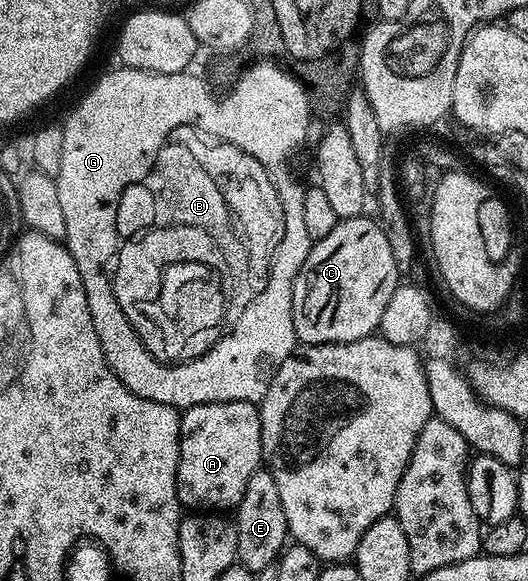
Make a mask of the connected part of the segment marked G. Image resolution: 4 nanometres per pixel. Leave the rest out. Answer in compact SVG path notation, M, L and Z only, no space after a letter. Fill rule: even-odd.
M263 61L253 63L247 68L236 80L234 86L225 94L224 100L215 99L213 88L209 86L203 78L192 77L185 73L178 75L159 75L153 71L143 71L142 69L134 69L133 67L117 66L117 71L112 71L109 75L104 75L88 92L84 95L84 100L73 109L68 115L68 120L62 123L64 132L62 133L62 169L58 169L55 175L55 181L58 185L58 198L62 204L62 214L66 216L66 233L64 234L63 242L68 248L70 257L74 257L74 265L78 265L78 277L82 277L82 289L86 289L86 305L90 309L90 321L94 321L94 333L98 333L98 345L102 345L102 353L106 357L106 361L110 365L110 369L118 377L118 381L122 381L122 385L126 385L126 389L130 389L138 397L142 397L146 401L158 401L162 405L170 405L177 409L187 409L194 405L202 405L203 403L225 403L226 401L246 401L247 403L259 404L263 399L270 376L276 372L282 361L286 361L286 357L290 357L293 351L297 350L298 340L296 330L294 329L294 281L298 281L298 273L302 269L302 265L306 265L306 257L312 248L313 239L310 233L306 233L306 224L304 218L304 210L302 209L302 197L304 196L306 187L299 178L292 175L288 163L292 155L299 152L305 146L307 137L307 127L310 120L310 98L309 92L303 82L295 74L289 73L283 66L277 65L272 61ZM182 127L200 128L202 130L216 132L216 135L223 136L223 139L231 140L233 144L238 145L238 149L242 149L246 153L250 153L250 157L258 157L264 162L264 166L268 167L268 171L272 174L272 179L275 180L276 187L279 188L280 197L283 199L285 207L285 219L287 219L286 237L283 239L280 251L277 252L275 263L272 263L271 280L265 285L262 293L258 293L244 305L242 313L231 324L236 330L236 336L224 339L224 343L218 343L209 349L202 357L197 359L189 359L187 363L178 363L175 365L165 365L158 359L153 359L152 354L144 346L144 342L138 337L136 330L130 325L128 315L122 313L122 305L118 305L118 301L114 297L114 285L112 284L112 273L114 264L118 254L118 248L121 246L122 239L115 235L115 219L114 213L117 212L118 201L121 195L129 190L131 183L143 184L148 176L152 173L152 166L156 164L158 153L162 149L162 141L166 137L173 135L173 132L179 131Z

